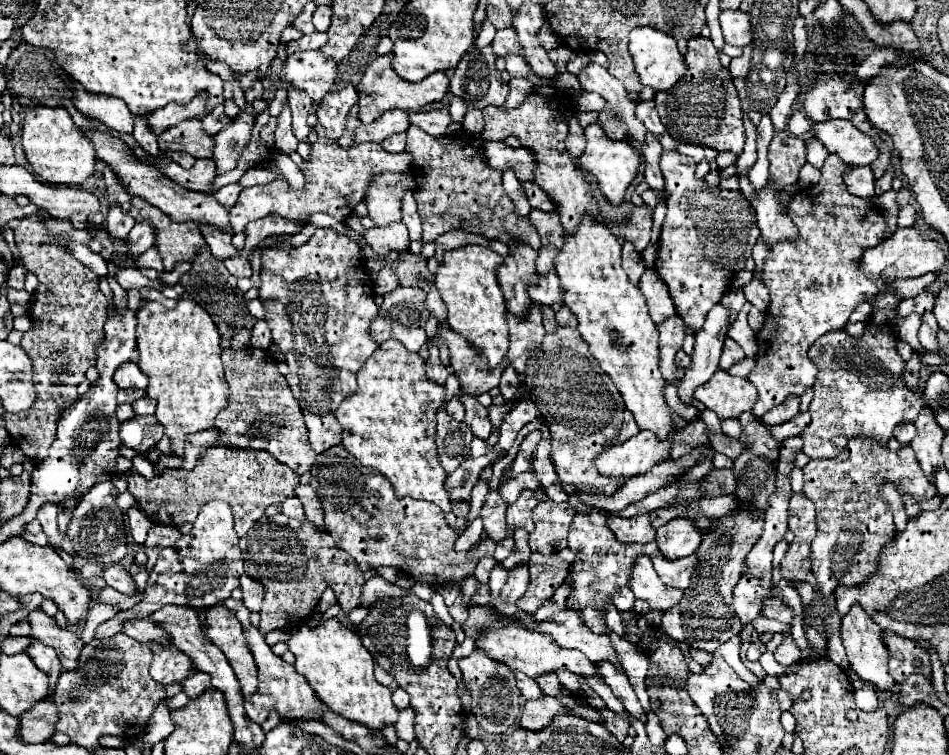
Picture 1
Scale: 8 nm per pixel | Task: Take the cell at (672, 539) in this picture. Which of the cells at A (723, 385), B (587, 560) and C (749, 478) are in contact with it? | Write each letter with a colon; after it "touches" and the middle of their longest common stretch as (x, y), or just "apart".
A: apart
B: touches (668, 558)
C: touches (699, 543)

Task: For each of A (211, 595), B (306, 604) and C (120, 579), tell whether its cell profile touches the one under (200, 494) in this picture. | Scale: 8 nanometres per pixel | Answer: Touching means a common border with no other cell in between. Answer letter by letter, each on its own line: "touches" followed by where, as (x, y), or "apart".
A: touches (230, 509)
B: touches (251, 527)
C: apart

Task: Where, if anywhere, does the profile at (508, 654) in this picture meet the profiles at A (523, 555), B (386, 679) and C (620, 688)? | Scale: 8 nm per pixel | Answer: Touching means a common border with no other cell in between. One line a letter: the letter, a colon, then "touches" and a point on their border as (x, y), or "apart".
A: apart
B: apart
C: touches (598, 672)

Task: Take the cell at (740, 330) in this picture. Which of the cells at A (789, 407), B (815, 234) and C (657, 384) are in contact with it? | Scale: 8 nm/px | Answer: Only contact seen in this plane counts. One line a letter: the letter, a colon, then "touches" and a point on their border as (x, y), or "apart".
A: apart
B: touches (757, 346)
C: apart

